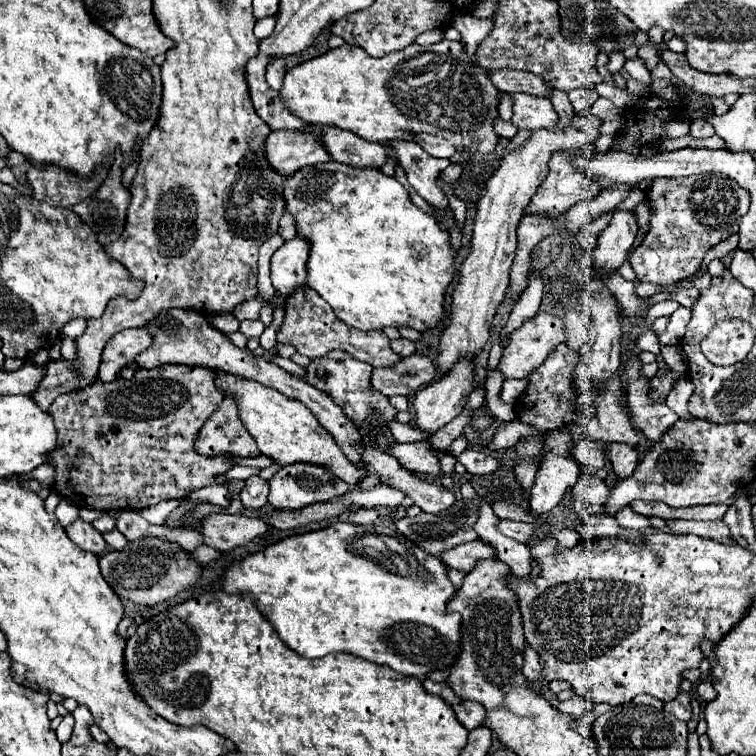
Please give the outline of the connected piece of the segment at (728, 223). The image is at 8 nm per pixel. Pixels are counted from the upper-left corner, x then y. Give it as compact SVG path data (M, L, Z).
M695 174L685 178L655 178L645 192L651 208L649 232L643 242L629 252L631 268L639 282L677 284L695 274L705 254L739 230L741 218L749 210L749 194L723 174Z

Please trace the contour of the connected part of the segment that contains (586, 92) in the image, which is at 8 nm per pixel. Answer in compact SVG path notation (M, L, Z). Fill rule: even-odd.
M587 86L587 88L577 88L577 90L569 90L569 100L575 108L575 112L585 112L599 96L595 92L593 86Z

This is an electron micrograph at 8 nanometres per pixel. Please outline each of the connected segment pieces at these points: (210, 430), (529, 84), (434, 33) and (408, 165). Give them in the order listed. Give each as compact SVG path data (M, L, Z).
M225 396L221 406L207 420L207 426L201 428L195 450L199 450L199 454L235 454L241 458L259 454L255 440L247 434L237 416L237 406L231 396Z
M487 70L491 74L491 82L495 82L495 88L501 92L527 92L533 96L545 96L549 98L549 86L543 82L543 78L523 72L523 70Z
M436 29L419 35L415 39L415 43L421 46L428 46L437 43L442 39L444 39L444 32L440 29Z
M397 140L393 144L399 154L399 164L407 172L409 184L435 208L447 208L449 206L447 198L435 180L437 180L439 172L449 166L449 160L433 158L433 156L425 154L417 142Z

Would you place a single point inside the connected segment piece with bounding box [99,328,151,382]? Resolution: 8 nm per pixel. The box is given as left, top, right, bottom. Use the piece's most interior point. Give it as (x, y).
(121, 350)

